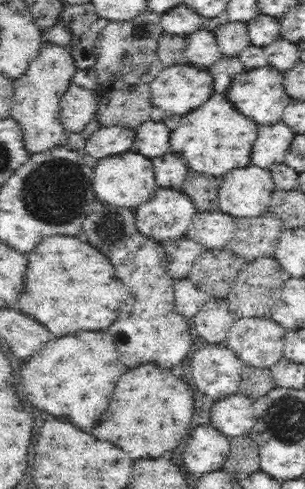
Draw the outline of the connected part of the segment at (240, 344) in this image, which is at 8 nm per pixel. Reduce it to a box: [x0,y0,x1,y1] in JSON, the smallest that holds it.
[226,318,286,368]

